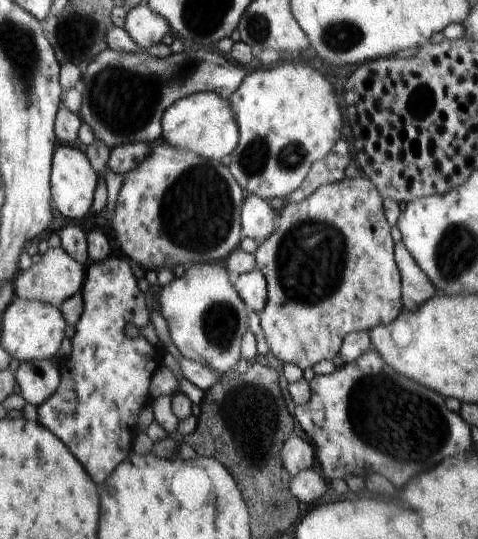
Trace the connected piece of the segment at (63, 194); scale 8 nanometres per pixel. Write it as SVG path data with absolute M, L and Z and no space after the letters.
M59 143L52 156L50 172L52 206L56 216L64 220L83 218L91 208L98 179L99 176L93 170L86 154L78 149L77 145Z

